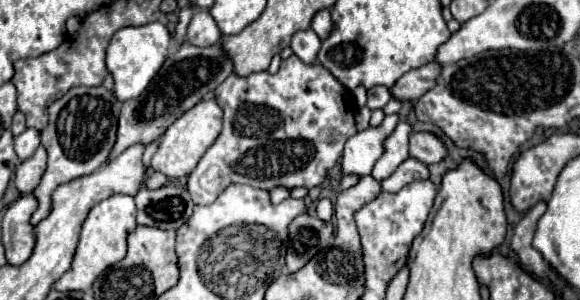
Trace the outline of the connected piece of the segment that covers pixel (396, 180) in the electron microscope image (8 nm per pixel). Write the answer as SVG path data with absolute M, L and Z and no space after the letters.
M408 158L398 166L398 170L392 176L382 180L382 190L384 192L398 192L404 184L410 184L414 180L426 180L426 178L428 178L426 164L422 164L420 160Z

